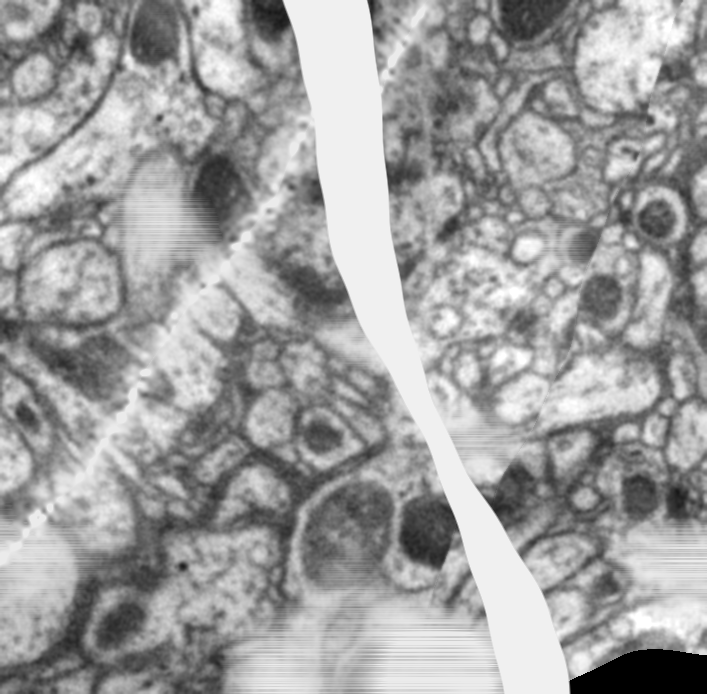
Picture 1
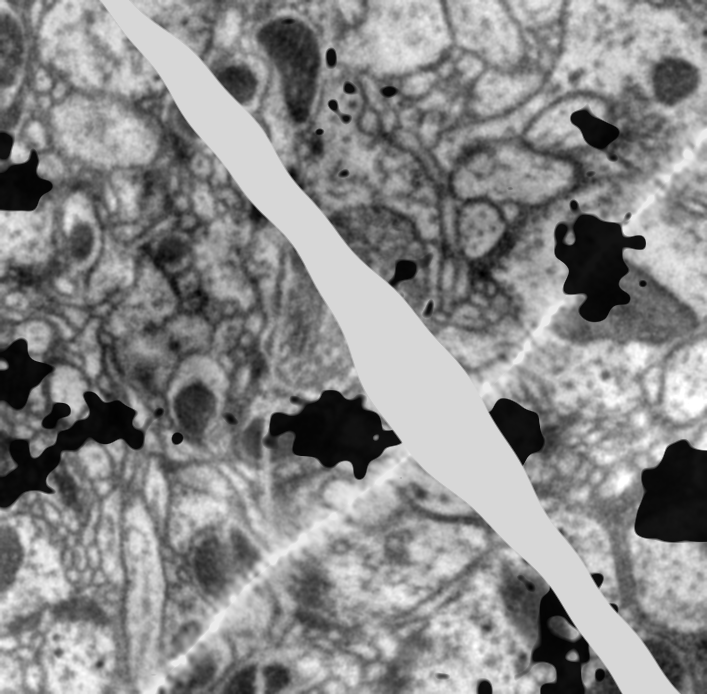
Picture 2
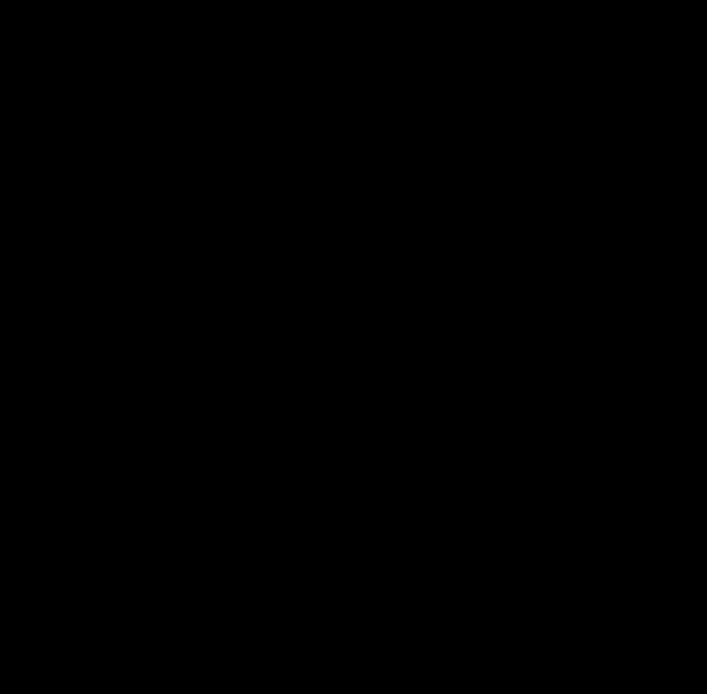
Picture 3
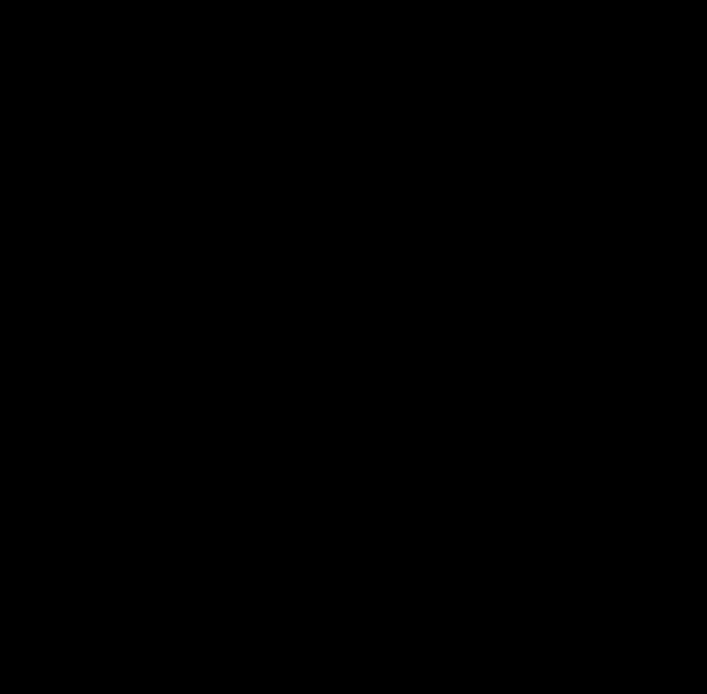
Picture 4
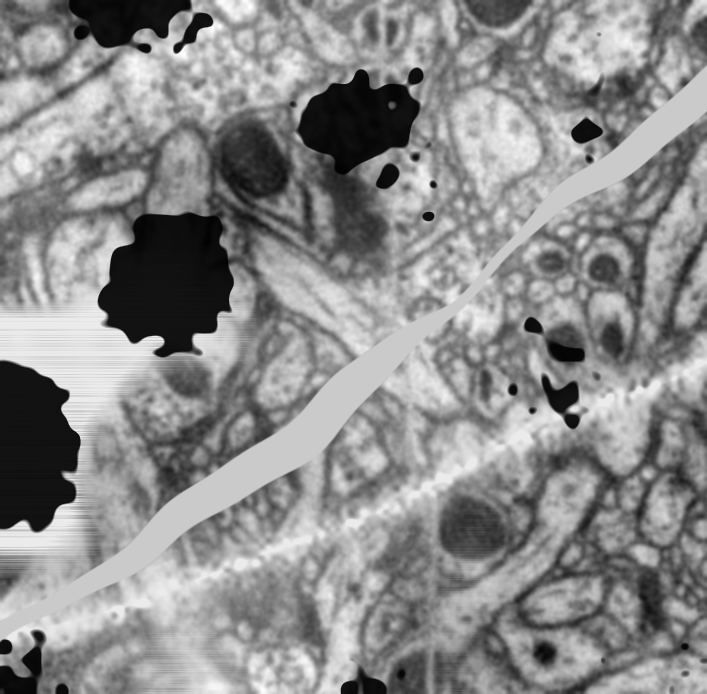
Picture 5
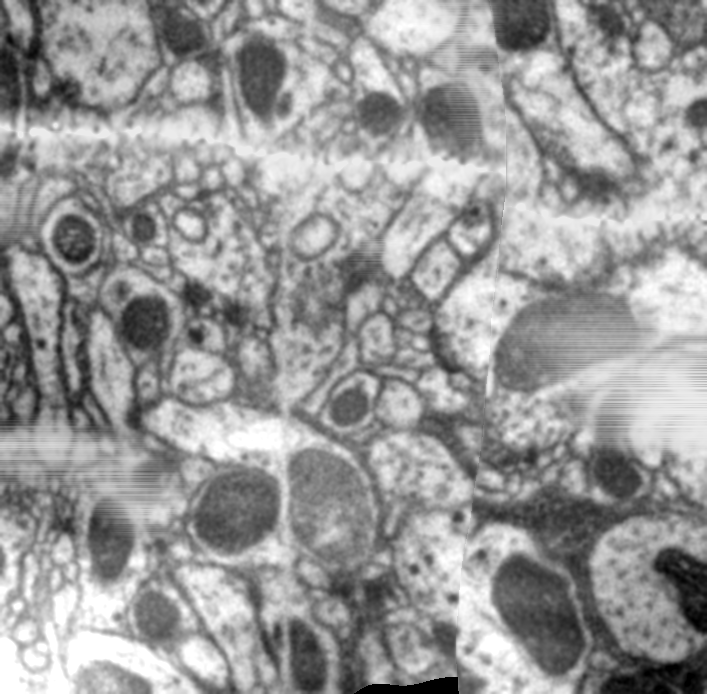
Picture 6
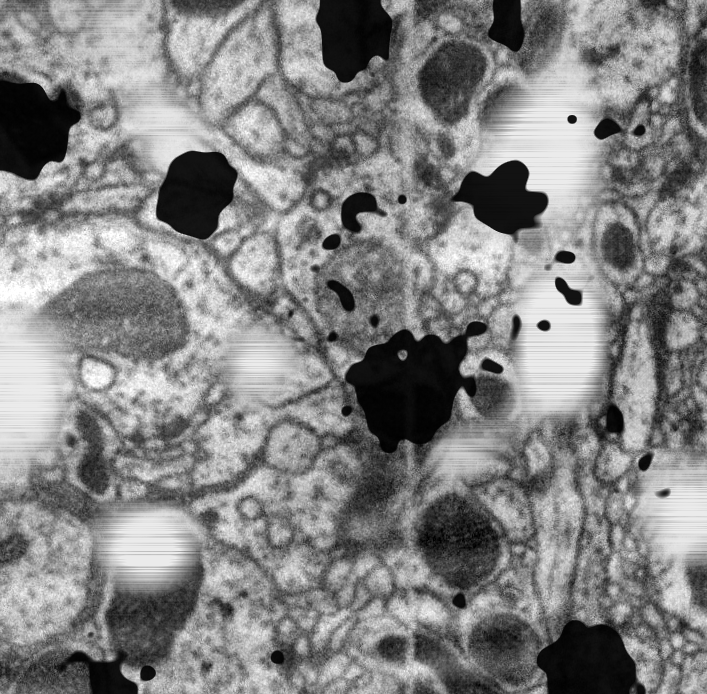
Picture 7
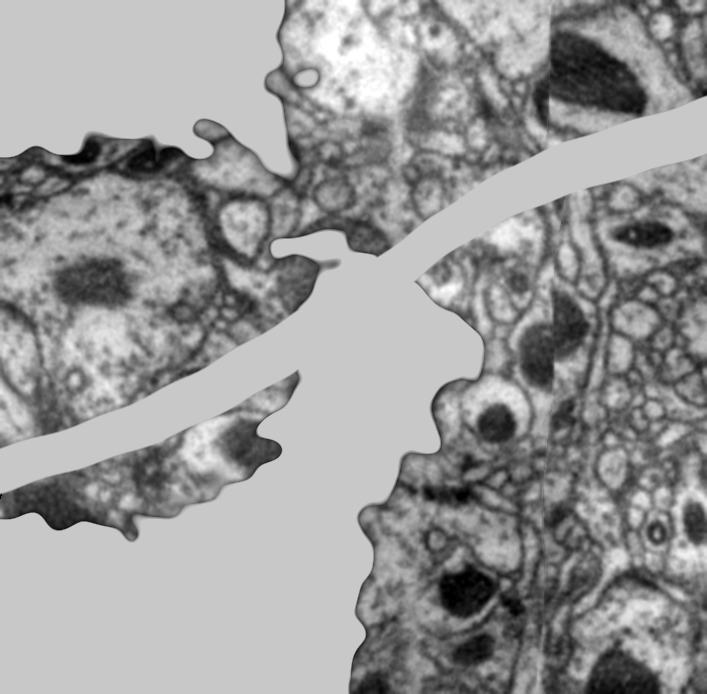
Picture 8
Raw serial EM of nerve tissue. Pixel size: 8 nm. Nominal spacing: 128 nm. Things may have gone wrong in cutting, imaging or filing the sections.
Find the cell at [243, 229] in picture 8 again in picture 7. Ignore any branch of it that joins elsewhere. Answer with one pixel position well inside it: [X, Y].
[255, 265]

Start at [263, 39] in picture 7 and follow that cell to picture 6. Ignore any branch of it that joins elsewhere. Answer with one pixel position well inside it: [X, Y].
[550, 246]

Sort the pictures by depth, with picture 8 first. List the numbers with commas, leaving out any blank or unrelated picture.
8, 2, 7, 6, 1, 5

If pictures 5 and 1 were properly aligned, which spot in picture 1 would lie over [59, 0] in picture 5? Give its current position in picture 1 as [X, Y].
[52, 48]

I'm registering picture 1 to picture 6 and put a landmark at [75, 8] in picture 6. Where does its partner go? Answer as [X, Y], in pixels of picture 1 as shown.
[655, 28]

